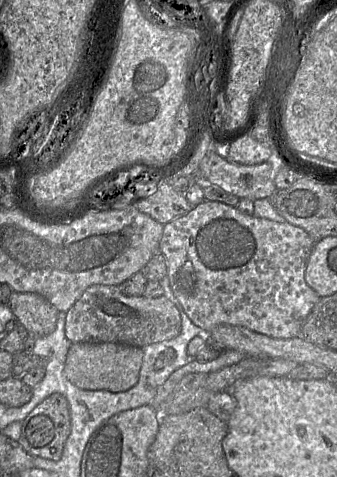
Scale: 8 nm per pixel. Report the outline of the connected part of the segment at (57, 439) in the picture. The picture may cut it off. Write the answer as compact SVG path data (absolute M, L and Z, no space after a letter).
M53 393L22 421L18 442L32 456L58 461L70 431L68 401L64 395Z

